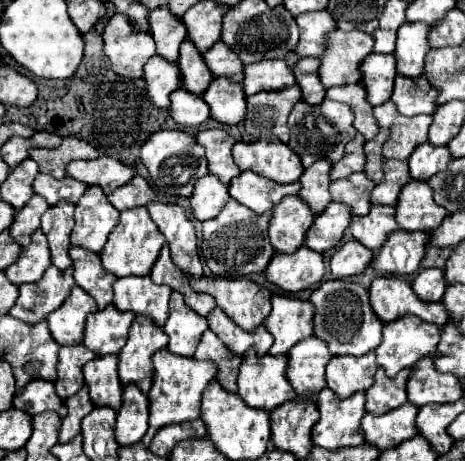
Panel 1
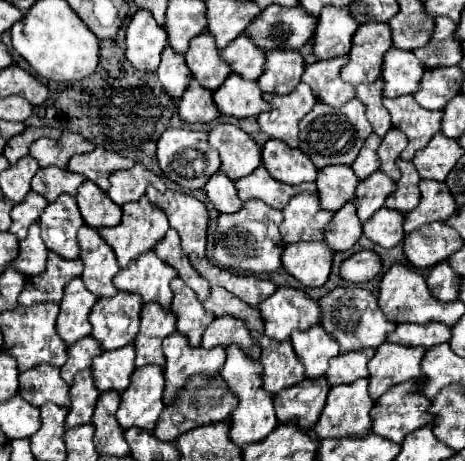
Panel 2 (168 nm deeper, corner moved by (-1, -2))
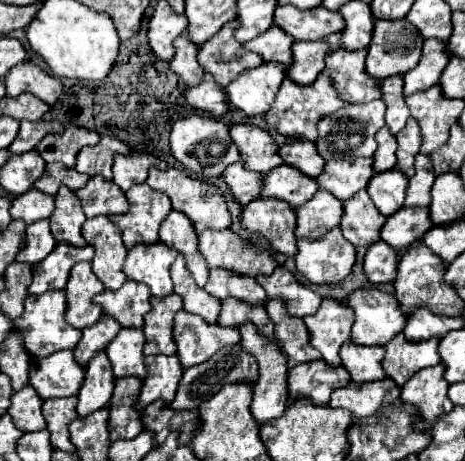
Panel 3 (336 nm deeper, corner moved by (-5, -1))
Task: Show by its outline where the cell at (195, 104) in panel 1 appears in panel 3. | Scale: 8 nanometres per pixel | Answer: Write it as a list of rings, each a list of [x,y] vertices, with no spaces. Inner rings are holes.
[[[205,73],[203,81],[197,87],[187,89],[187,101],[191,107],[211,113],[213,117],[221,119],[231,107],[227,101],[227,93],[223,87],[219,87],[213,79],[213,75]]]

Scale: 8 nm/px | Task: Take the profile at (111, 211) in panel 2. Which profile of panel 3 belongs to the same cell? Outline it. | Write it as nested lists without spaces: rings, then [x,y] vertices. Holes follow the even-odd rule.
[[[101,175],[91,177],[89,183],[75,195],[81,199],[87,217],[119,215],[125,213],[129,207],[121,187],[117,187],[113,181],[105,181]]]

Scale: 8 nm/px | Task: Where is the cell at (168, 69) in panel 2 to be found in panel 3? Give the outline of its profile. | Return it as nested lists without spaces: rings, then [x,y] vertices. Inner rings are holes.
[[[179,35],[175,39],[175,47],[177,47],[177,53],[175,57],[171,59],[171,69],[191,87],[191,85],[197,85],[201,83],[203,79],[203,67],[199,65],[197,61],[197,53],[199,53],[199,47],[195,43],[191,43],[185,35]]]

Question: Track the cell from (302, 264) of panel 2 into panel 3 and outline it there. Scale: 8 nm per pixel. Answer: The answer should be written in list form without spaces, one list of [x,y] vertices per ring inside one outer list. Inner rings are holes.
[[[335,227],[323,239],[297,239],[297,271],[311,283],[339,283],[355,265],[355,247]]]

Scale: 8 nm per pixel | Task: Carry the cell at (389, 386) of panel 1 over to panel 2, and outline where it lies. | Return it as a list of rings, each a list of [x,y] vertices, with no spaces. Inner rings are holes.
[[[381,344],[369,360],[369,396],[377,400],[391,386],[421,378],[421,360],[425,348],[405,348]]]

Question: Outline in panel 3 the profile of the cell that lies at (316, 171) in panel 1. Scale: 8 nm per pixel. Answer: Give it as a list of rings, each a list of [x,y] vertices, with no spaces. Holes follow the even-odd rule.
[[[357,157],[353,161],[349,159],[333,159],[333,161],[327,161],[325,165],[325,171],[317,177],[317,183],[321,189],[333,193],[339,201],[345,201],[349,197],[353,197],[357,191],[365,189],[373,177],[373,159],[371,157]]]

